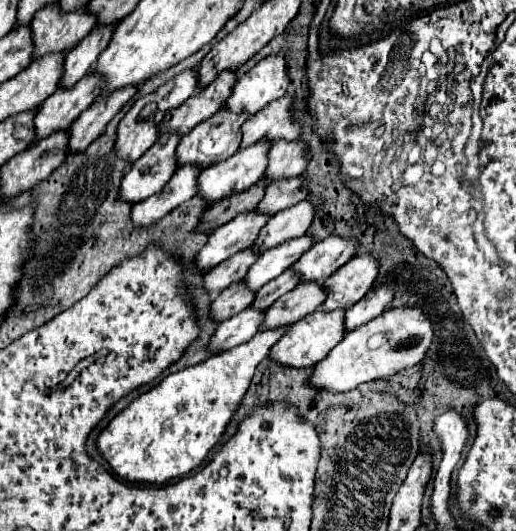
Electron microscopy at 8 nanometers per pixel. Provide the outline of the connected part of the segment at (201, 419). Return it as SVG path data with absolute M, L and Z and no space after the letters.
M265 329L259 331L253 339L247 343L241 343L229 351L223 351L199 365L187 367L179 373L167 375L157 387L143 393L139 399L135 399L123 413L119 413L99 435L97 449L107 459L111 469L125 481L143 481L143 483L165 483L169 479L177 479L199 467L209 453L211 447L217 445L221 439L227 423L231 421L235 409L239 407L239 401L247 393L245 389L251 383L251 377L255 373L255 367L259 361L263 361L269 355L271 345L275 345L287 329Z

